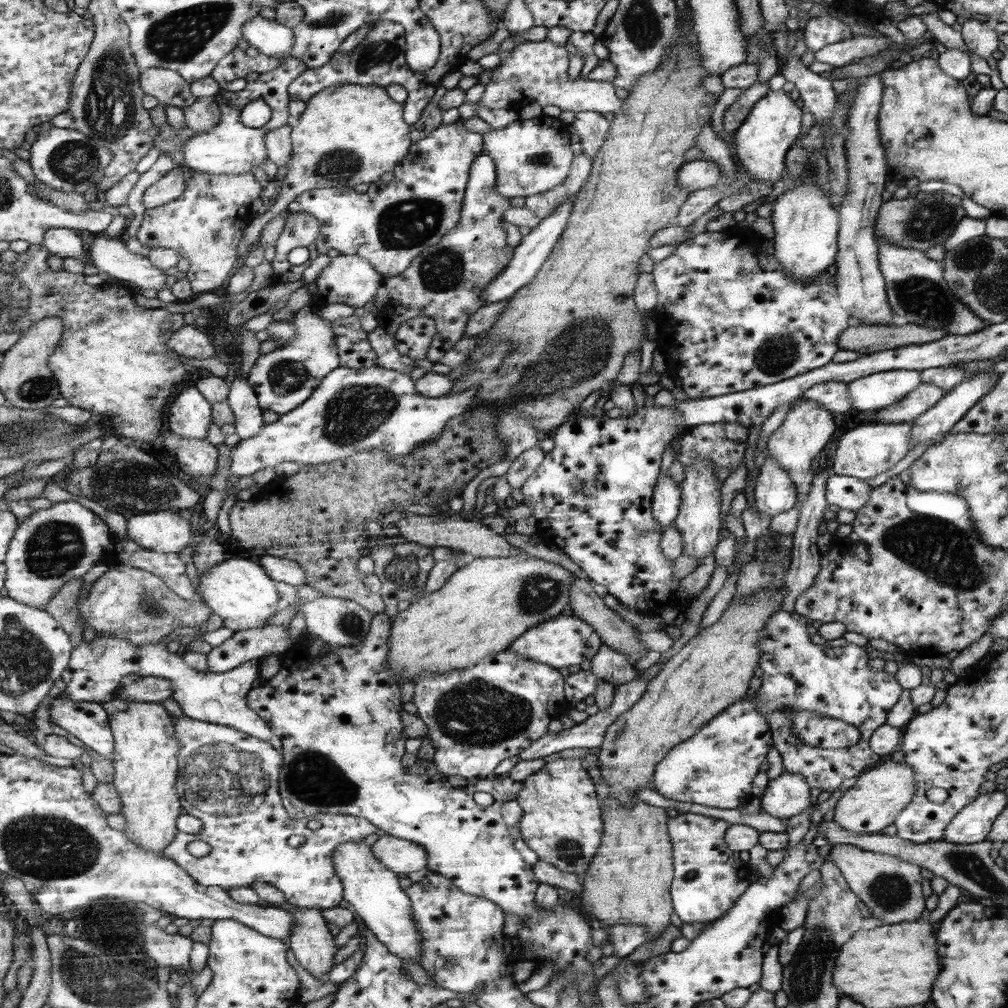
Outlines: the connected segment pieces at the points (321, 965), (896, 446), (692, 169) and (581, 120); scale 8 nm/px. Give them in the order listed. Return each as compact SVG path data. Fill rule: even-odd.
M286 907L295 916L295 926L287 940L294 958L316 980L328 981L334 964L332 960L338 952L334 945L335 932L323 918L321 910Z
M913 423L874 424L856 426L845 432L838 440L838 449L833 461L833 471L840 476L853 476L863 481L871 481L878 474L894 468L915 446L913 443Z
M710 160L686 162L678 171L678 184L690 192L703 192L714 188L720 181L720 168Z
M576 113L572 124L582 140L584 154L593 162L600 146L606 142L610 123L600 113Z

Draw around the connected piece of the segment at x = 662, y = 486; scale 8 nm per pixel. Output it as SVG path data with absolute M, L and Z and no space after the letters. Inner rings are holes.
M661 472L652 498L652 509L655 519L662 528L674 522L679 513L681 491L670 473Z

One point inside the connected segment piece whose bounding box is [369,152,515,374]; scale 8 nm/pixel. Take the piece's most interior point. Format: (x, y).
(446, 281)

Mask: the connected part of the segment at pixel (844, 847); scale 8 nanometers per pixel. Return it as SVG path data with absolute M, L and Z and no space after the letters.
M833 844L827 854L841 870L849 886L866 904L872 914L884 923L898 924L923 918L924 894L922 894L922 874L920 866L902 860L894 855L876 854L849 844Z

